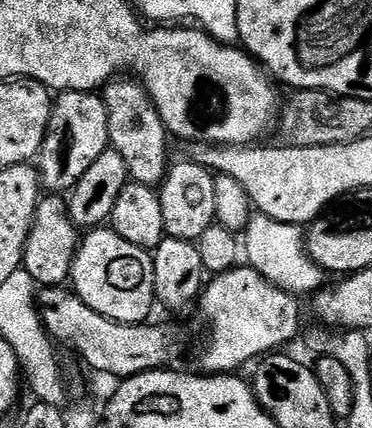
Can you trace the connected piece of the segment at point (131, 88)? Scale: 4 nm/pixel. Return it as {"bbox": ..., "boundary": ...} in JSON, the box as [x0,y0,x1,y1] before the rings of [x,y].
{"bbox":[102,75,170,187],"boundary":[[[124,75],[103,86],[102,96],[106,103],[108,120],[108,144],[126,159],[126,171],[137,185],[159,187],[170,168],[168,161],[168,141],[170,134],[162,123],[162,115],[139,79]]]}

